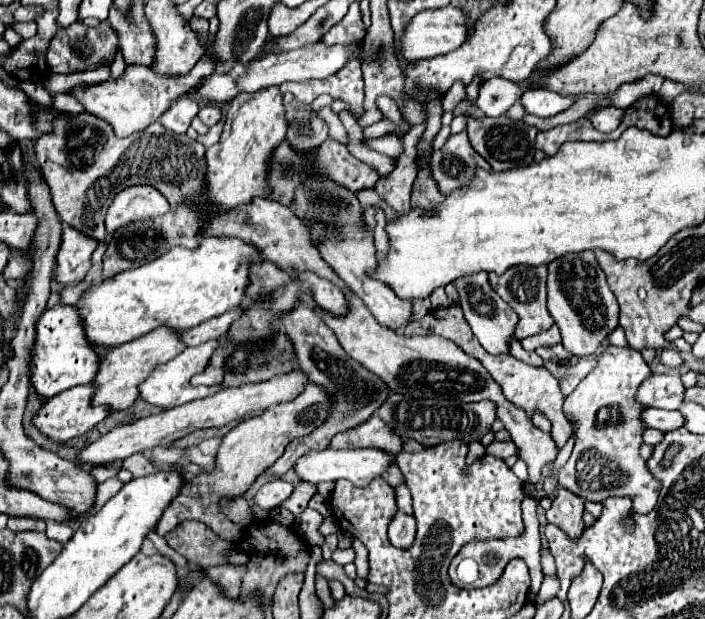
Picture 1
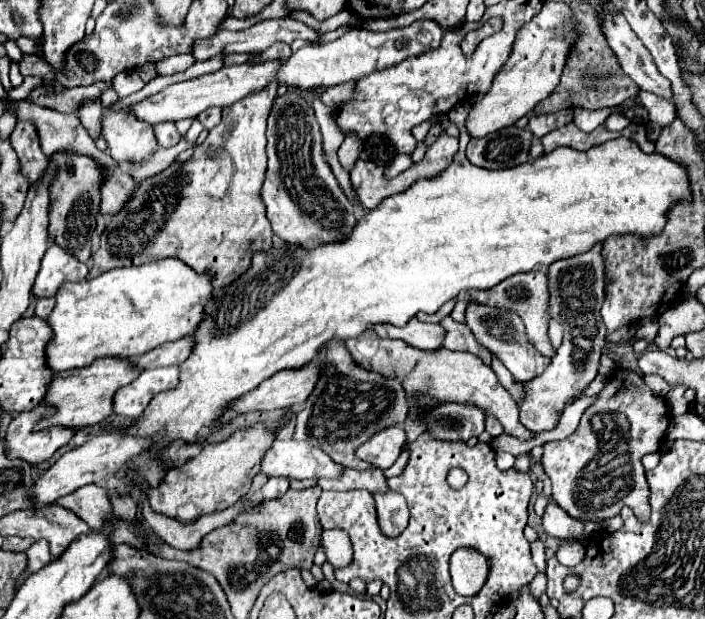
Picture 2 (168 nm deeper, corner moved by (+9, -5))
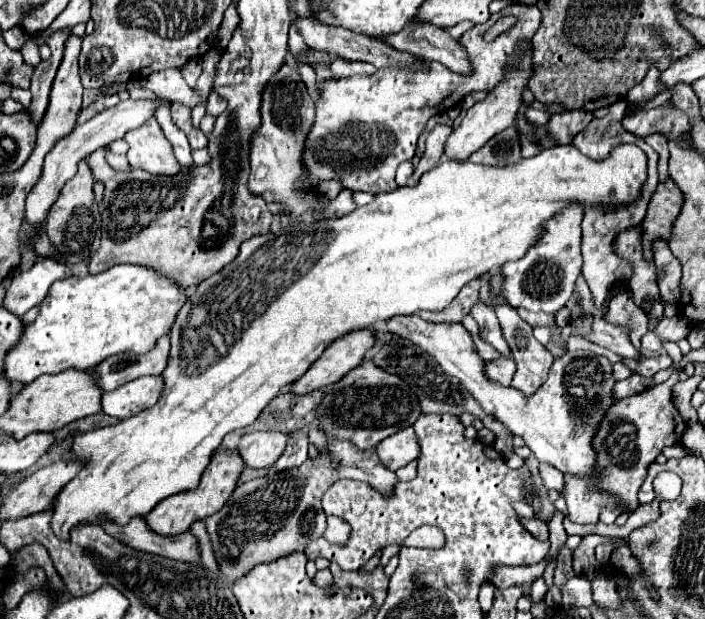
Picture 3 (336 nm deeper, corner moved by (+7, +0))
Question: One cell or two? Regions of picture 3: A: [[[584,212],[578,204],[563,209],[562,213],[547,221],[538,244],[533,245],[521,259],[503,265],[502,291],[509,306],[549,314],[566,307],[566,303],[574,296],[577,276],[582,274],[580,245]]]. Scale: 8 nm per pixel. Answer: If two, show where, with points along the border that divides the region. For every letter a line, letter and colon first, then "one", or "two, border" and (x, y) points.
A: one

